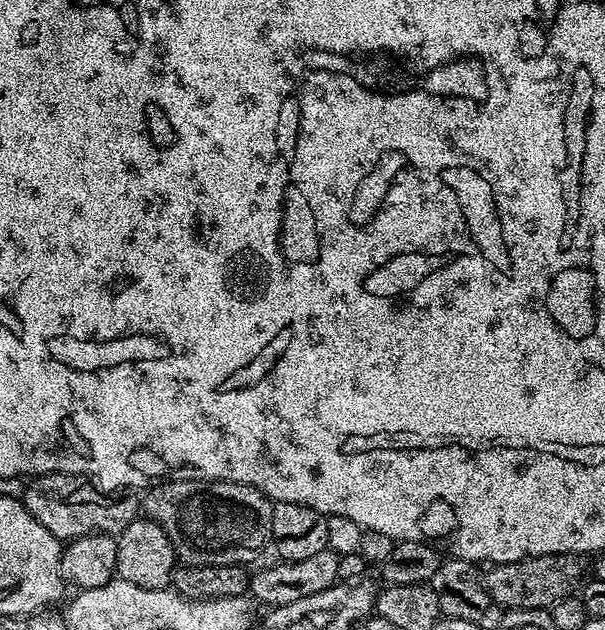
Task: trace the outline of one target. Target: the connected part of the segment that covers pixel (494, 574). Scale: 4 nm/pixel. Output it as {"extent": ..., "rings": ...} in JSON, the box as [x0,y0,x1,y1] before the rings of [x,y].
{"extent":[485,555,583,609],"rings":[[[541,555],[511,563],[495,563],[485,572],[486,591],[491,600],[503,609],[547,609],[575,594],[583,586],[583,560],[576,555]]]}

